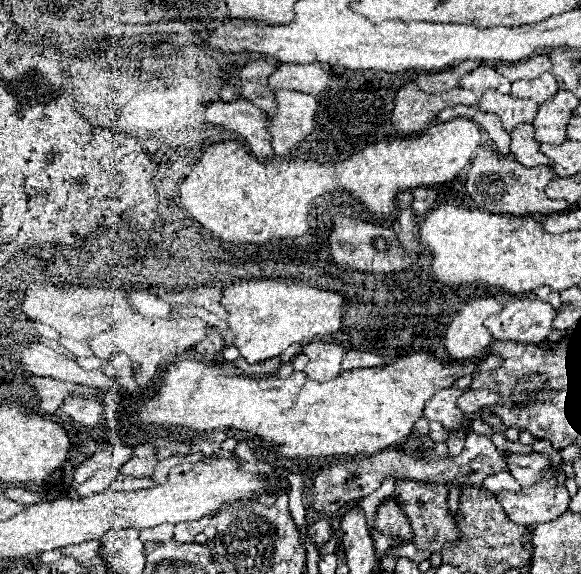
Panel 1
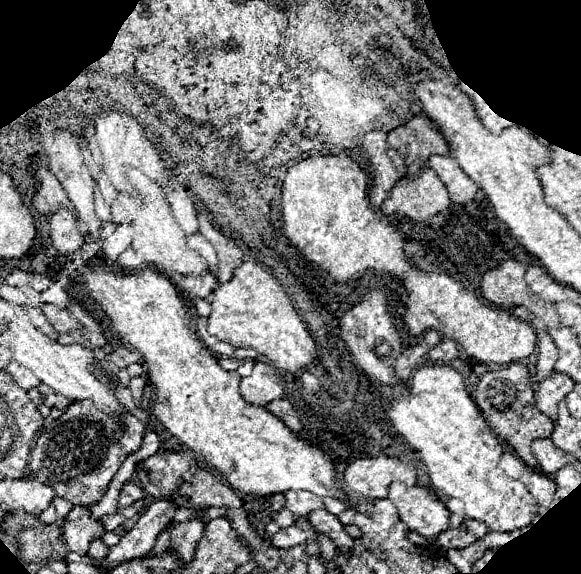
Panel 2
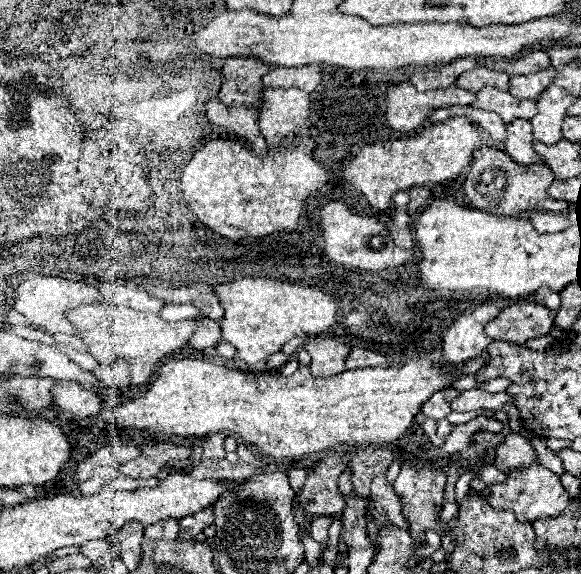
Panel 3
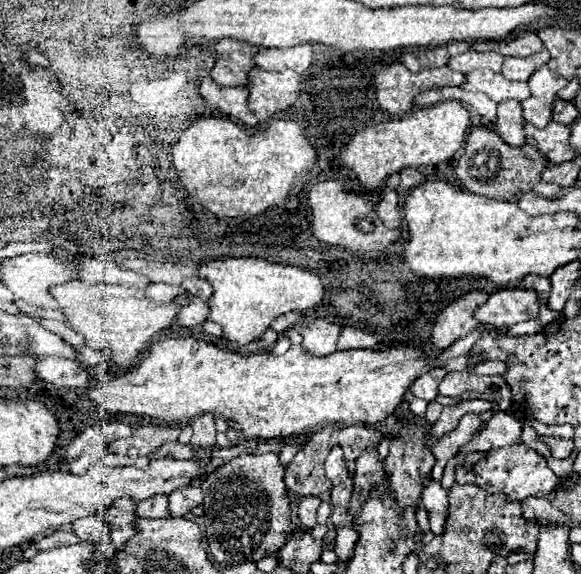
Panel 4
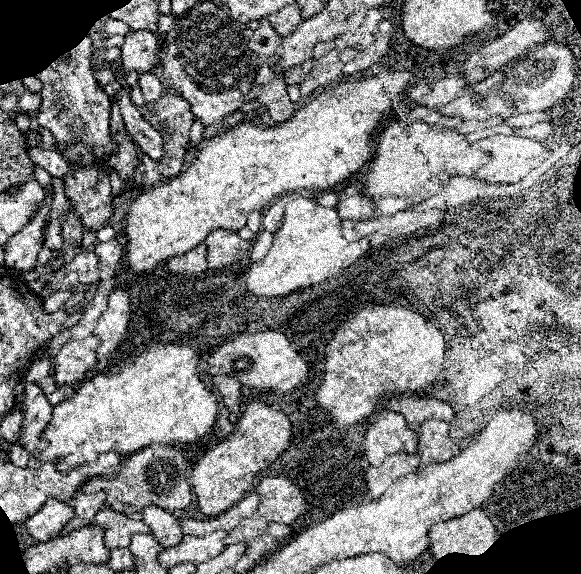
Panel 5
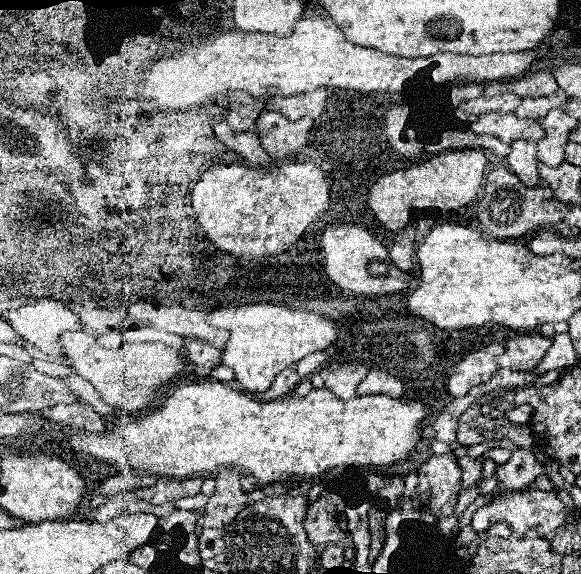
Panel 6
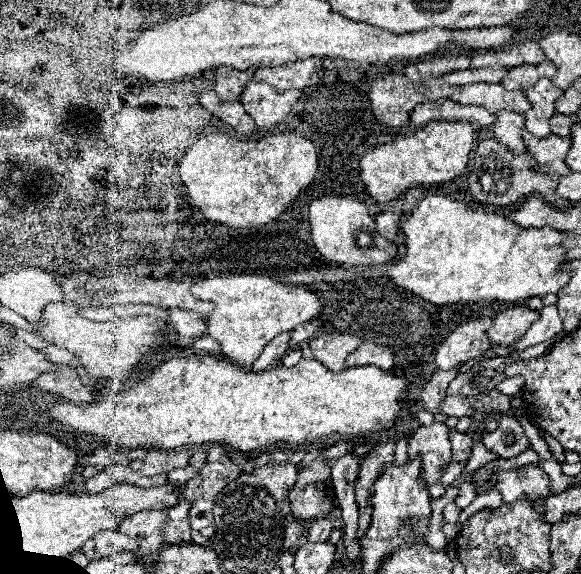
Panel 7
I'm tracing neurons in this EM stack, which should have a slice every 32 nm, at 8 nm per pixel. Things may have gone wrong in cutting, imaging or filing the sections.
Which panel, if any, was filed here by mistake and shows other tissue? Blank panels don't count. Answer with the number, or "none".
none

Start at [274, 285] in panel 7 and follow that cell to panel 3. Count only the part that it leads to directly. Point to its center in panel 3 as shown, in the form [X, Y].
[261, 315]

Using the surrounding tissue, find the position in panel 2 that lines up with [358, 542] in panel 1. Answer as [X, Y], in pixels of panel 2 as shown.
[145, 531]

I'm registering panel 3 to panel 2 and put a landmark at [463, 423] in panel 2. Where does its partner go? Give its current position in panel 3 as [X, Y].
[487, 232]

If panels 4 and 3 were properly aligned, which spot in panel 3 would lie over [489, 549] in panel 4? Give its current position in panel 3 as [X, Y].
[501, 566]

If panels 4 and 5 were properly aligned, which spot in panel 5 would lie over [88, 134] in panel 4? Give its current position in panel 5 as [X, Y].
[525, 312]

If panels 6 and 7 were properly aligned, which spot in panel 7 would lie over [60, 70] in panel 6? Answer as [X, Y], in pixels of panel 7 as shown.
[49, 42]

